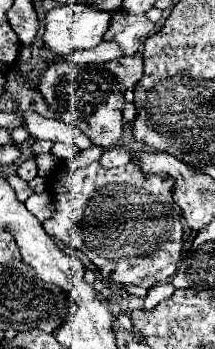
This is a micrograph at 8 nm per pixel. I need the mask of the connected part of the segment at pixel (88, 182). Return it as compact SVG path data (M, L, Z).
M63 161L47 179L47 191L53 197L55 213L43 223L43 229L61 239L63 243L83 251L99 269L105 279L119 283L135 283L139 287L153 287L155 283L167 283L177 271L183 249L183 227L179 207L171 197L171 177L143 177L139 167L131 161L125 167L103 169L99 163L77 171L63 171Z

